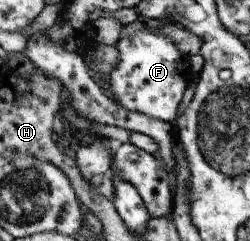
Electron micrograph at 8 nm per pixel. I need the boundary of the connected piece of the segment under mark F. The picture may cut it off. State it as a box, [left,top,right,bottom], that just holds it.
[106,29,196,124]

